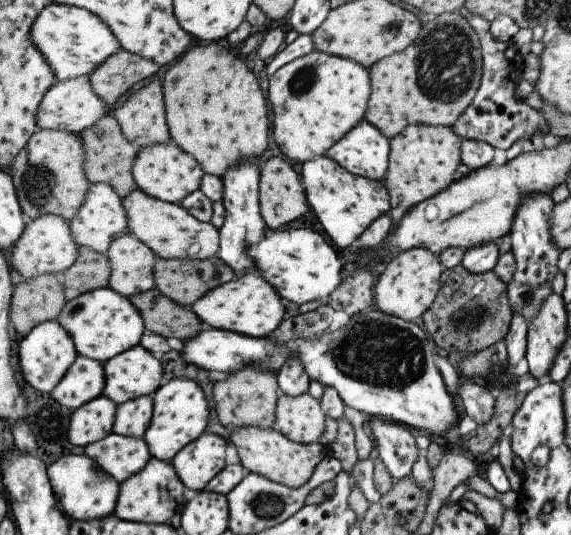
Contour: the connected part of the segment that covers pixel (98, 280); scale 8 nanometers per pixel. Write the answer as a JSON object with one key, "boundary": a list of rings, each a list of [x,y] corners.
{"boundary":[[[78,247],[76,260],[59,274],[66,301],[85,292],[107,286],[110,274],[108,259],[99,252]]]}

